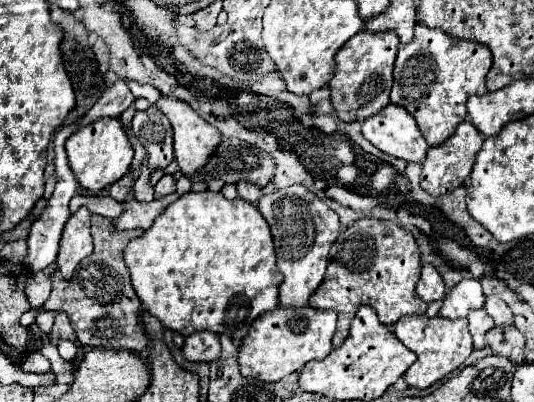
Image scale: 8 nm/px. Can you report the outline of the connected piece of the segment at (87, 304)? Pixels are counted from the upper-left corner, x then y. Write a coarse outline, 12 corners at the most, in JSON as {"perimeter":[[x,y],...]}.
{"perimeter":[[93,214],[93,254],[51,274],[83,346],[149,346],[123,250],[143,230]]}

